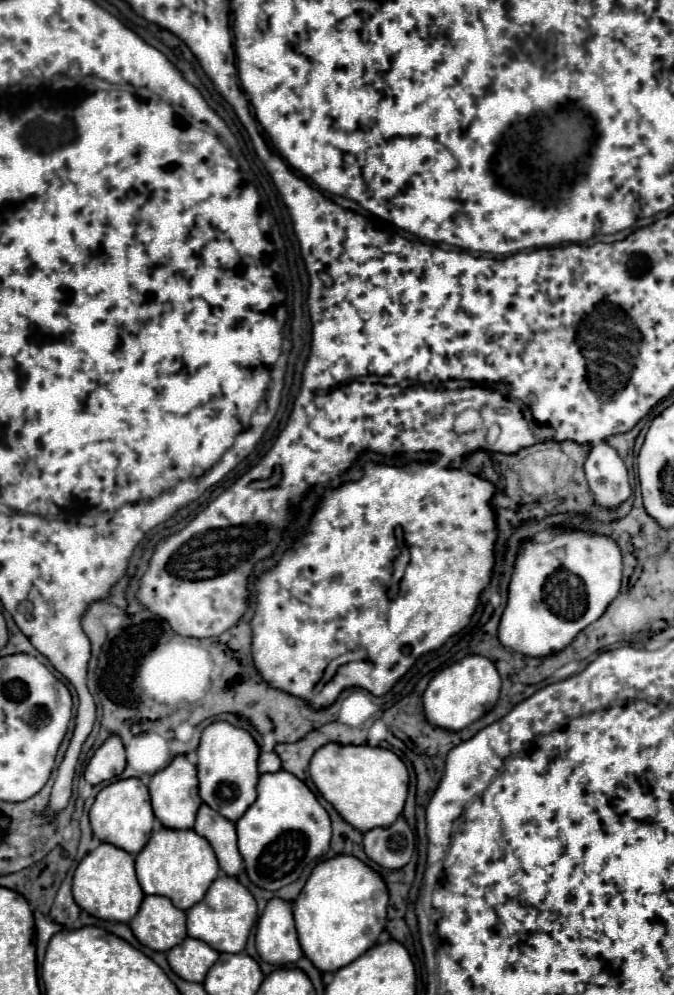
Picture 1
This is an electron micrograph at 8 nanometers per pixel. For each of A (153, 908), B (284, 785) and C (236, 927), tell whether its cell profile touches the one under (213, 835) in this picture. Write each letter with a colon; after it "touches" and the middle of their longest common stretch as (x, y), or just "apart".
A: apart
B: touches (239, 846)
C: touches (228, 874)

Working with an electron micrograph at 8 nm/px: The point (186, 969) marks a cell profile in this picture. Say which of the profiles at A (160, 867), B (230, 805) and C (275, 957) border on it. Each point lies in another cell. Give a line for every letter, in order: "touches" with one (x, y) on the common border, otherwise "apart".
A: apart
B: apart
C: apart

